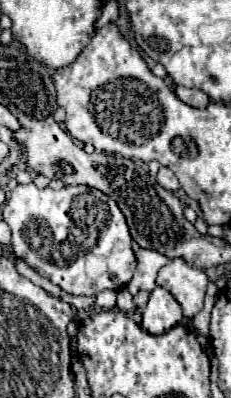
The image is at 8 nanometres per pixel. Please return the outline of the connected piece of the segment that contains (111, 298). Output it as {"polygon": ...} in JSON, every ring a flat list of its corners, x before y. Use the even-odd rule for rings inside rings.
{"polygon":[[104,290,95,296,95,302,103,310,111,310,116,306,117,292]]}

